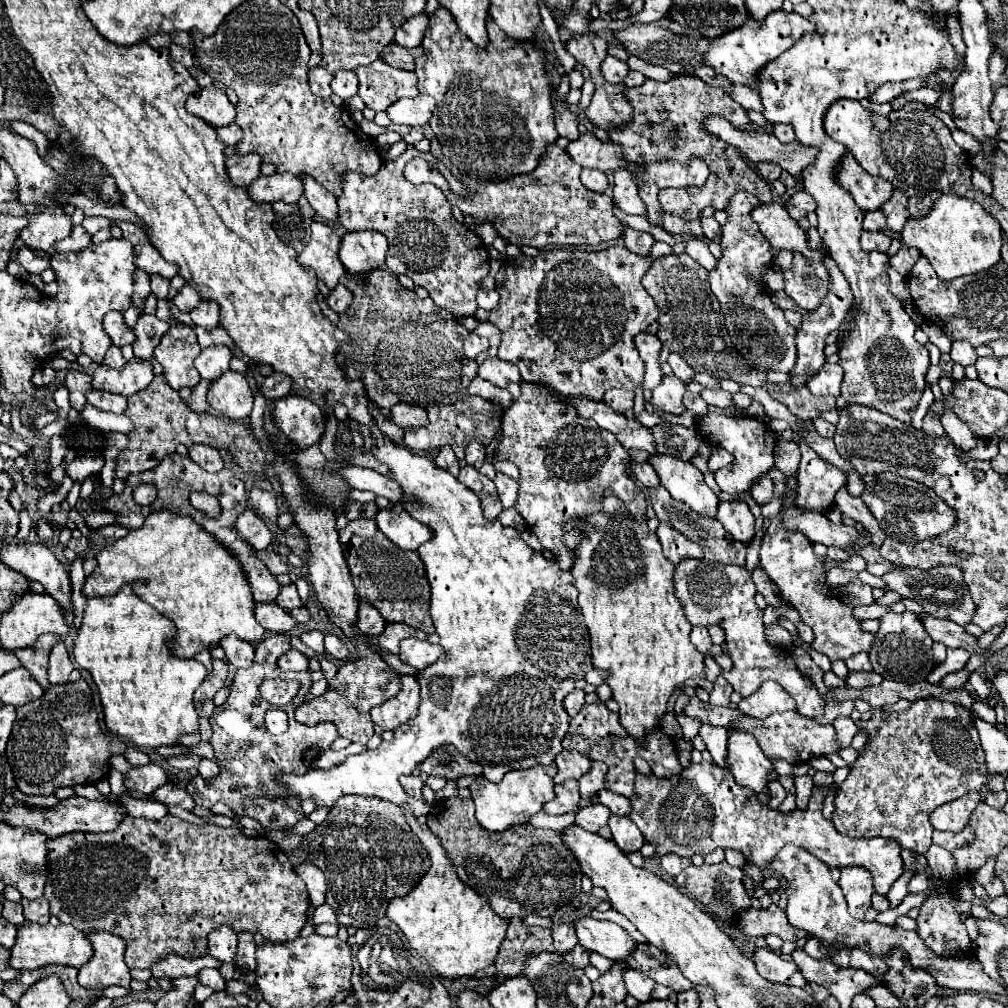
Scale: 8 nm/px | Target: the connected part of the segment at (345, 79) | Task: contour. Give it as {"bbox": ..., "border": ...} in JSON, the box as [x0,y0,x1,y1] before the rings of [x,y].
{"bbox":[332,71,358,101],"border":[[[338,71],[332,81],[332,91],[344,101],[358,95],[358,77],[354,71]]]}

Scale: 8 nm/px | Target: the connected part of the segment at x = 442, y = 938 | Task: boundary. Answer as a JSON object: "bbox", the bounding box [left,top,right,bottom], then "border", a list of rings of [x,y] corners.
{"bbox":[386,805,508,981],"border":[[[406,805],[400,807],[410,829],[426,847],[432,867],[406,897],[394,897],[390,901],[386,917],[400,927],[412,949],[416,949],[416,953],[424,957],[438,975],[452,981],[456,981],[456,977],[474,977],[476,971],[488,967],[496,959],[508,921],[498,917],[484,897],[458,879],[446,851],[440,847],[428,825],[420,825],[416,817],[412,817],[412,809]]]}

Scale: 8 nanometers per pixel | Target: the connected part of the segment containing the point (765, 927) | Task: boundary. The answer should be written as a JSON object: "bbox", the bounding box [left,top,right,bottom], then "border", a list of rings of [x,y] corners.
{"bbox":[736,905,808,941],"border":[[[770,905],[768,909],[750,907],[748,913],[740,915],[740,925],[736,925],[736,929],[752,939],[764,937],[768,933],[778,935],[782,941],[796,941],[808,937],[808,933],[802,933],[800,929],[792,929],[788,925],[786,913],[778,905]]]}

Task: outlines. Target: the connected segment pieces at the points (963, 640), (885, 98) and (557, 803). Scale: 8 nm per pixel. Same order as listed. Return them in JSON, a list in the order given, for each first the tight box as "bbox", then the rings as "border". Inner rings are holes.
[{"bbox":[918,613,988,655],"border":[[[922,613],[918,617],[922,619],[922,625],[928,631],[932,641],[940,641],[946,647],[962,647],[962,649],[968,649],[970,653],[978,653],[978,655],[988,651],[988,649],[978,649],[976,637],[970,637],[960,625],[956,625],[948,619],[938,619],[938,617],[932,617],[930,613]]]},{"bbox":[870,79,928,103],"border":[[[908,79],[908,81],[902,81],[902,83],[884,83],[880,85],[880,89],[876,89],[876,93],[870,95],[870,101],[874,103],[890,103],[892,99],[896,99],[900,93],[904,91],[910,91],[910,89],[920,89],[926,85],[928,79]]]},{"bbox":[544,781,580,815],"border":[[[562,781],[556,785],[556,797],[548,803],[544,803],[544,811],[548,815],[564,815],[568,811],[572,811],[580,801],[580,793],[578,793],[578,781]]]}]

